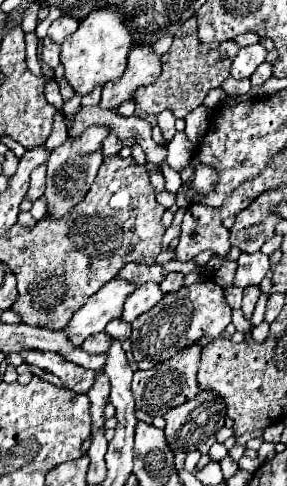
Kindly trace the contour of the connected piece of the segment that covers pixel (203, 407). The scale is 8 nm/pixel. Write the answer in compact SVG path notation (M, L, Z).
M199 391L195 399L169 409L163 417L167 421L165 435L171 449L183 449L183 451L199 449L201 453L209 453L209 447L215 443L215 433L225 425L227 411L225 403L219 401L219 395L215 395L215 391Z

